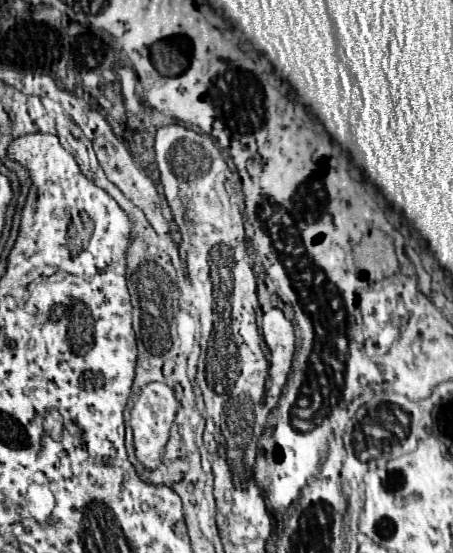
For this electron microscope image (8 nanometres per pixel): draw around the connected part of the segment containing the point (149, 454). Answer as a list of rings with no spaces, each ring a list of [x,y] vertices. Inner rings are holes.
[[[150,383],[146,387],[142,387],[142,391],[134,397],[134,407],[132,407],[132,431],[134,431],[134,447],[136,447],[136,455],[138,461],[148,467],[154,469],[160,461],[160,455],[164,451],[164,445],[168,441],[168,433],[170,433],[170,425],[174,421],[178,409],[178,401],[174,397],[174,391],[164,385],[164,383]]]

